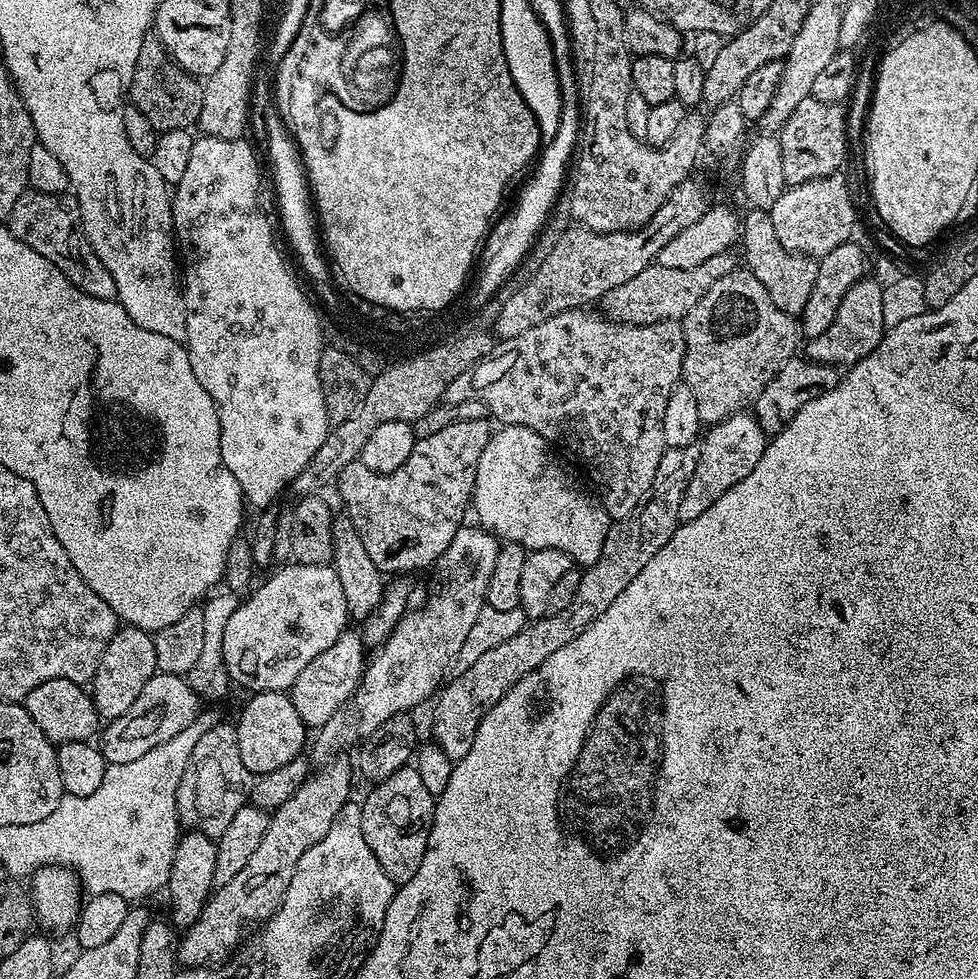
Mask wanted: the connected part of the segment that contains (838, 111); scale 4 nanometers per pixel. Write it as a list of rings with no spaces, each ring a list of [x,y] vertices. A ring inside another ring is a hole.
[[[812,95],[798,102],[794,114],[790,114],[790,118],[778,132],[785,185],[826,178],[845,167],[844,159],[848,156],[848,124],[844,121],[844,110],[844,104],[818,102],[818,98]]]

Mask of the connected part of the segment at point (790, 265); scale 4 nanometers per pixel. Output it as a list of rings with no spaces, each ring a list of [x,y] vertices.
[[[748,210],[745,213],[742,216],[742,245],[744,244],[744,260],[748,263],[745,264],[747,271],[758,278],[762,286],[766,286],[770,302],[774,302],[778,310],[782,310],[787,316],[799,318],[802,310],[806,310],[810,290],[814,290],[814,278],[818,278],[817,261],[811,256],[786,250],[786,246],[778,242],[778,234],[774,234],[774,222],[767,211]]]

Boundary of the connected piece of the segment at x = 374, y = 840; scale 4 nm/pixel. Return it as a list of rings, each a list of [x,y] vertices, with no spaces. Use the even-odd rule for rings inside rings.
[[[414,766],[394,770],[390,778],[379,781],[373,788],[376,789],[360,804],[362,838],[366,838],[366,846],[374,850],[378,866],[386,870],[386,878],[399,886],[410,882],[410,878],[418,874],[418,866],[422,866],[422,854],[426,854],[437,797],[426,790],[425,783]]]

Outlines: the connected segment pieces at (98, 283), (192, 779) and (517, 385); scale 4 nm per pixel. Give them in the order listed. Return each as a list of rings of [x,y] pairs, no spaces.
[[[27,191],[14,202],[14,210],[6,221],[8,229],[30,250],[38,250],[57,270],[67,276],[69,282],[78,286],[86,294],[103,300],[116,300],[116,283],[114,278],[102,266],[98,254],[88,245],[84,234],[84,221],[80,218],[80,204],[72,194],[42,194]]]
[[[216,724],[205,727],[202,738],[194,746],[194,754],[190,754],[190,762],[182,774],[182,782],[178,782],[176,791],[176,816],[185,829],[201,832],[206,836],[218,838],[226,834],[226,826],[234,822],[234,814],[249,803],[252,795],[254,773],[246,770],[242,762],[242,754],[238,754],[238,734],[235,727],[229,724]]]
[[[571,308],[568,312],[559,312],[542,326],[534,326],[530,330],[525,330],[523,334],[518,334],[518,338],[499,341],[493,347],[491,354],[483,356],[477,364],[470,366],[470,370],[462,370],[462,374],[458,374],[458,378],[454,378],[454,382],[450,382],[450,386],[446,386],[442,400],[449,406],[471,400],[482,402],[493,417],[496,415],[500,419],[501,425],[526,426],[548,441],[549,445],[559,449],[561,453],[569,452],[584,467],[585,474],[592,479],[592,484],[596,487],[597,492],[595,495],[598,497],[600,505],[607,510],[609,521],[615,522],[624,520],[627,516],[635,516],[640,505],[648,499],[654,482],[654,474],[658,474],[658,462],[666,447],[662,428],[663,411],[666,410],[667,398],[681,379],[683,371],[684,330],[677,321],[663,320],[657,324],[620,324],[596,310]]]

